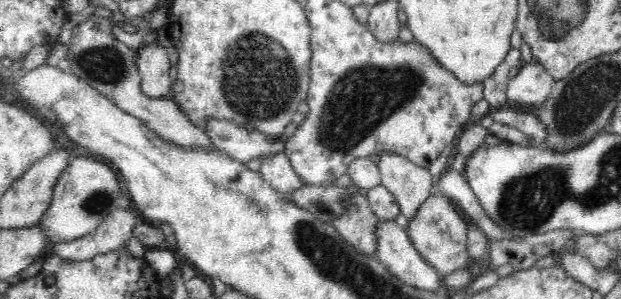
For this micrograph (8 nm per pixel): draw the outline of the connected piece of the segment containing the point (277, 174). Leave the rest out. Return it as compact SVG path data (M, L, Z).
M284 152L264 158L259 172L264 182L284 195L304 186Z

